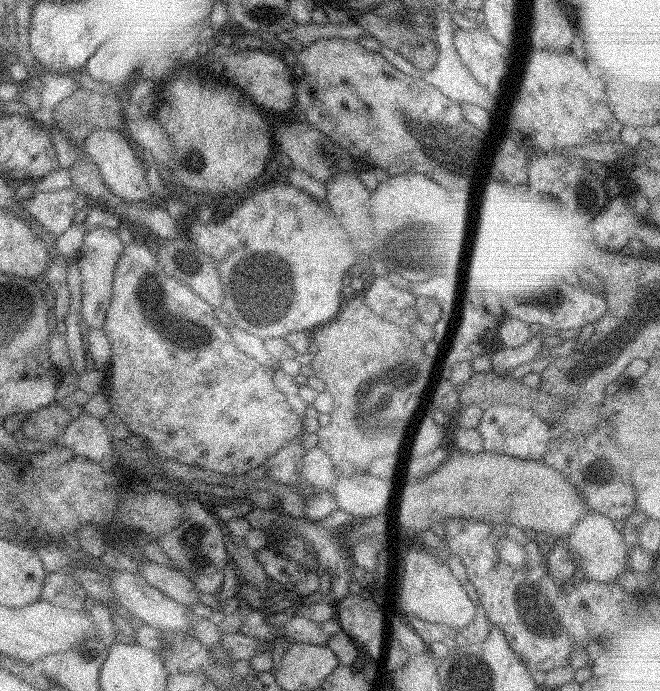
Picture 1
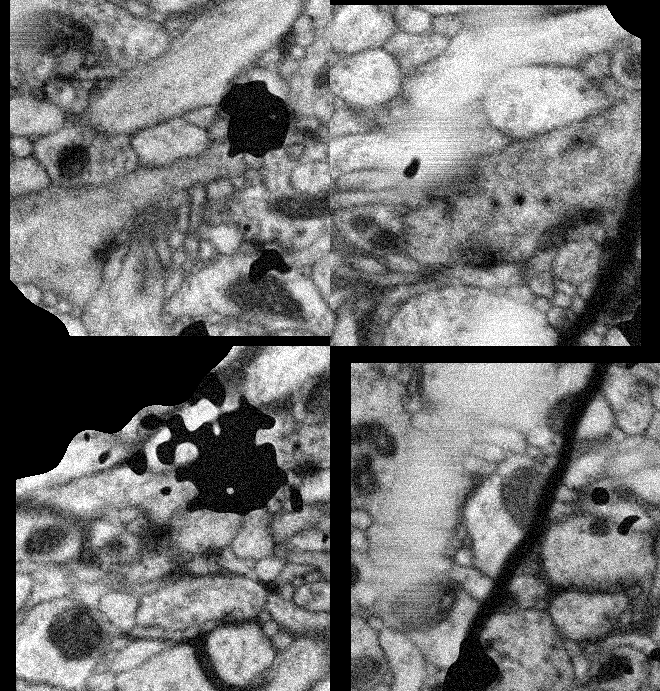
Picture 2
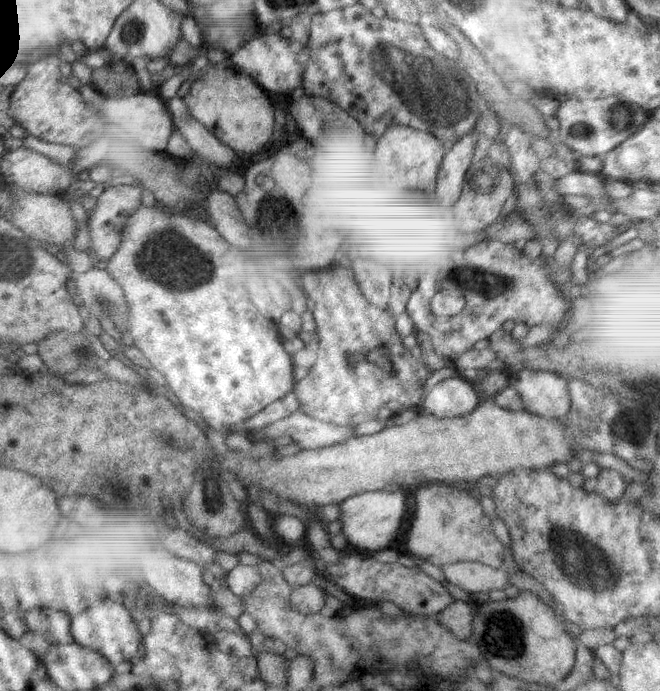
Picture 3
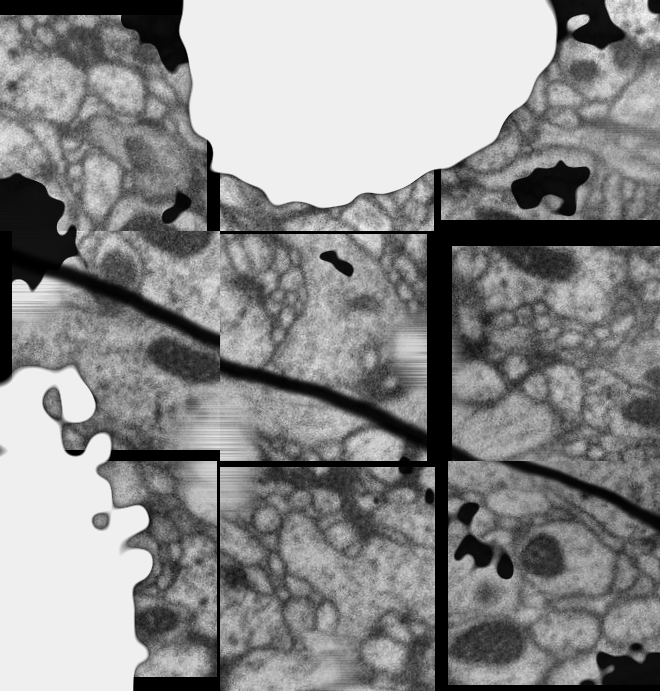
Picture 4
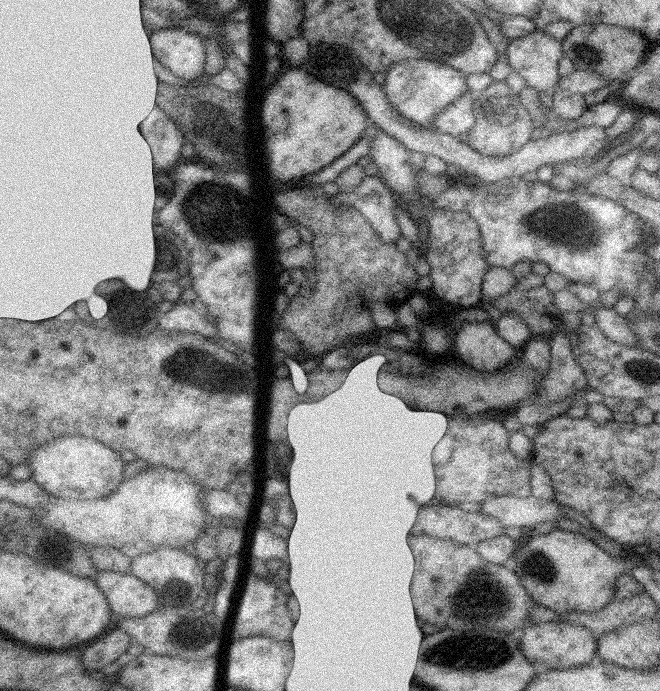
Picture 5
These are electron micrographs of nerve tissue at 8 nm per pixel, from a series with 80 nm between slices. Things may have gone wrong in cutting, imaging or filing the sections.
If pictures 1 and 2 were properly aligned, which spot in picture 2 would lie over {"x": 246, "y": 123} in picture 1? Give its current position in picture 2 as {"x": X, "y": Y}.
{"x": 575, "y": 574}

